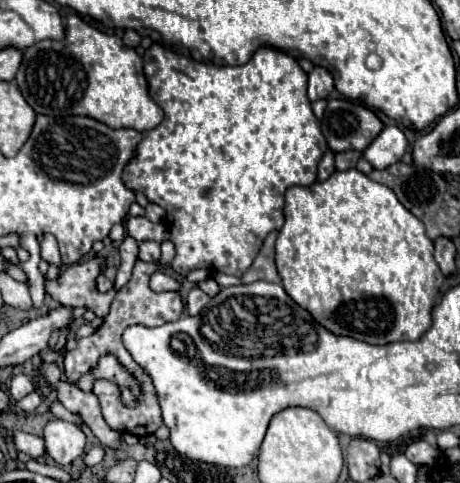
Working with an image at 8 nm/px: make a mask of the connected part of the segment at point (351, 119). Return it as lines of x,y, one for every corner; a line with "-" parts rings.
328,99
320,127
330,149
338,153
348,149
364,151
384,125
378,115
362,103
350,99

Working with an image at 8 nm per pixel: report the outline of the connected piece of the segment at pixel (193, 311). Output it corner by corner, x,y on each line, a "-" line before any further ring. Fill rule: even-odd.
194,287
194,289
188,293
188,297
186,297
186,311
188,311
190,315
198,315
200,309
202,309
208,301
210,301
210,297
208,297
206,293
202,293
198,287

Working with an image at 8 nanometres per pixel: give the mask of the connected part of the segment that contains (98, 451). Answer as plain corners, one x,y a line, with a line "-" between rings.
102,446
91,448
84,456
85,467
91,467
99,463
104,456
104,449

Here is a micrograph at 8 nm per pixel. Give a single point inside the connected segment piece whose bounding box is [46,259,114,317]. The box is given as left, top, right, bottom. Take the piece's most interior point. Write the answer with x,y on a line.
74,287

